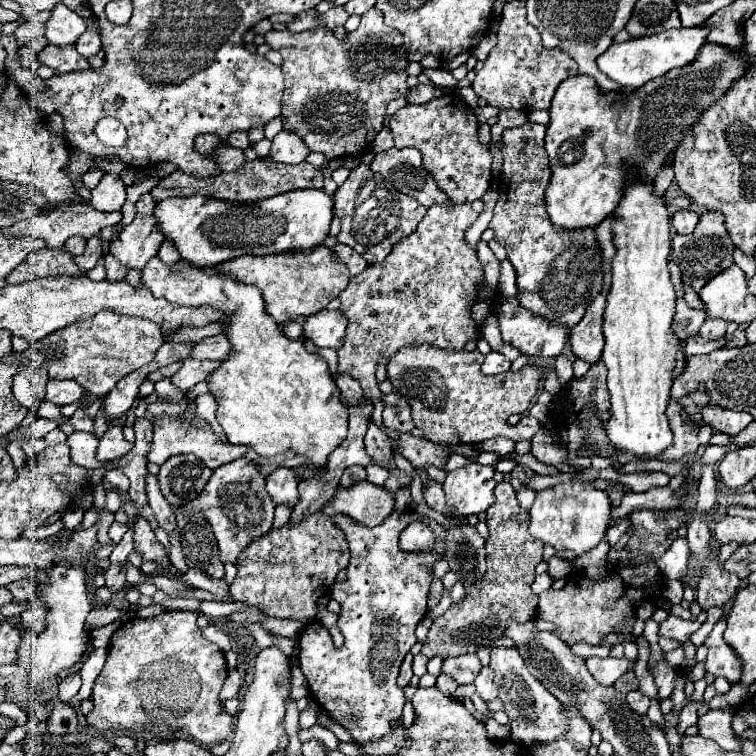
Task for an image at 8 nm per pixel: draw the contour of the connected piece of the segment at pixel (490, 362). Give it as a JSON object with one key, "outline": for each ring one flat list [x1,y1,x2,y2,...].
{"outline":[[490,351,482,363,482,373,484,375,496,375,496,373,508,371,508,367,510,367,510,361,502,353]]}

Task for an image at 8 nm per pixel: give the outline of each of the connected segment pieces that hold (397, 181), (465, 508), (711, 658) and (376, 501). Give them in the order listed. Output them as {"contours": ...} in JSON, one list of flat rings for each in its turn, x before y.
{"contours":[[[386,149,382,153,374,155,374,161,370,163,370,169,374,173,380,173,384,181,392,183,398,191,412,195,420,201,420,205,430,207,432,203,444,203,448,209,453,204,438,189,434,177,422,167,422,157,418,149]],[[468,463,456,471,450,471,444,481,444,493,448,505,456,507,462,515,478,515,494,503,494,469,478,463]],[[718,619,712,633,704,641,704,645,708,647,706,671,712,673,714,677,726,677,730,683,736,683,740,681,740,665,738,657,734,657,734,651,722,639,724,629,726,629,726,619]],[[358,481,350,487,338,485,336,495,320,511,324,515,344,513,366,527,380,525,394,511,394,493,370,481]]]}

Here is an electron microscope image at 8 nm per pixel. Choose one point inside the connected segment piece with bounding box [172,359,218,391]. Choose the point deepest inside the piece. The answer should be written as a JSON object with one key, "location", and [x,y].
{"location":[192,371]}

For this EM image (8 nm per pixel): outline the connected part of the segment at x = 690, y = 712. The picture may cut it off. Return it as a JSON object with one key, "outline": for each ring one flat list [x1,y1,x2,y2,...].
{"outline":[[704,700,698,701,696,703,688,703,680,713,680,722,678,725,678,732,680,735,684,735,685,730,697,723,697,711,706,703]]}

